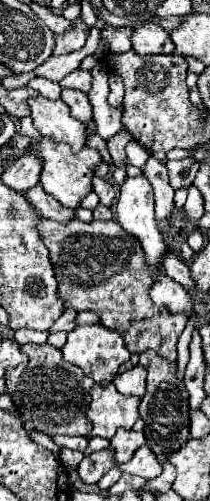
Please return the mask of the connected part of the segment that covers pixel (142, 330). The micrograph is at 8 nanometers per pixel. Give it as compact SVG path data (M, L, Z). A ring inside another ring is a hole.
M41 218L37 220L37 232L49 250L49 258L59 282L57 294L65 304L65 310L91 310L99 316L101 324L117 330L125 338L125 346L131 352L143 352L147 348L155 350L169 362L177 362L177 340L185 328L185 316L169 316L165 308L157 308L149 300L149 272L145 272L145 258L141 246L133 236L129 236L117 222L91 222L85 224L79 218L69 222L55 222Z

